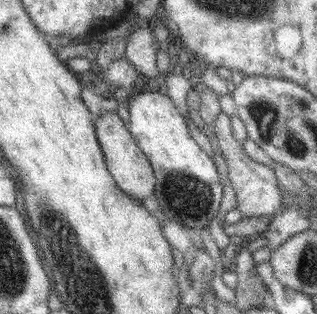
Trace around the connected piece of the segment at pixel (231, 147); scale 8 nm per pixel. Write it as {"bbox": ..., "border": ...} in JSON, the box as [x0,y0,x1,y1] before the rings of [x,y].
{"bbox":[212,113,284,217],"border":[[[222,113],[215,125],[215,135],[212,138],[215,146],[223,154],[229,169],[228,178],[236,193],[237,209],[242,217],[272,216],[275,217],[280,211],[284,202],[284,194],[274,168],[260,164],[248,156],[241,142],[234,138],[232,130],[232,118]]]}

